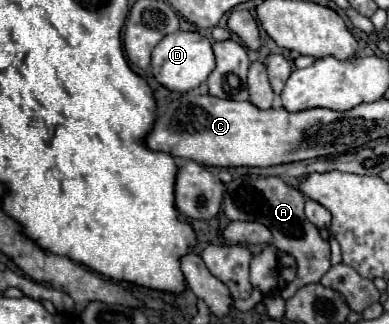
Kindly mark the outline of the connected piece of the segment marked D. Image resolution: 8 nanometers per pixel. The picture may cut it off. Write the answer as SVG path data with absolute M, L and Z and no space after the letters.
M178 31L178 33L166 35L152 53L152 73L156 81L170 91L186 93L186 91L196 89L208 79L214 67L216 67L216 61L214 61L212 45L198 31Z

